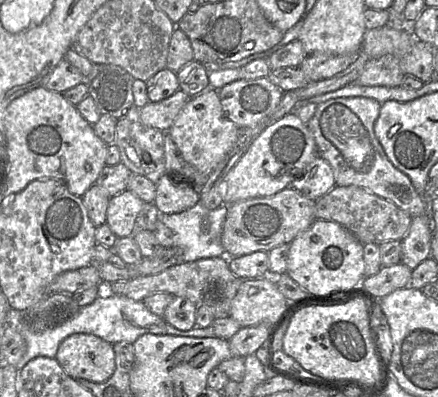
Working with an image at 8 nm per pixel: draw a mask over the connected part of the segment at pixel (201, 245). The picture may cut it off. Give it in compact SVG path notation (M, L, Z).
M199 200L196 205L180 213L161 215L161 221L173 232L172 247L180 247L183 250L184 262L226 256L221 236L227 215L227 206L222 204L214 210L209 210Z

